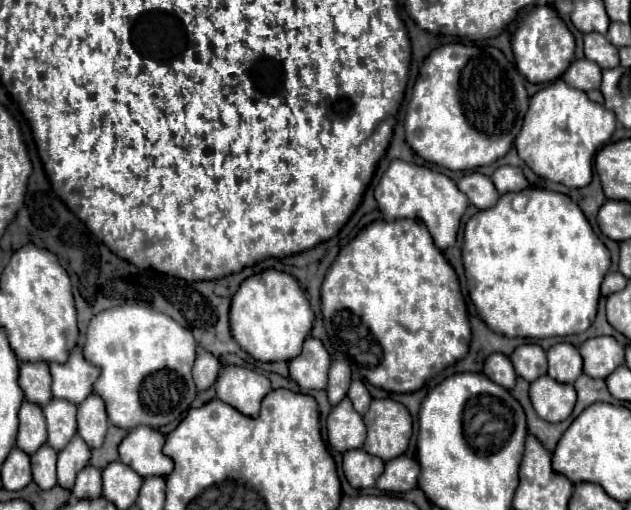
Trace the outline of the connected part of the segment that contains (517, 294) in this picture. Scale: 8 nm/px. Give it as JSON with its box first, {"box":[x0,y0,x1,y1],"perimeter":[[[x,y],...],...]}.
{"box":[462,188,610,338],"perimeter":[[[528,188],[526,194],[530,202],[522,212],[512,210],[512,194],[504,194],[496,206],[476,212],[466,222],[462,260],[466,268],[470,300],[490,330],[510,338],[580,334],[596,318],[600,284],[610,268],[610,254],[594,236],[584,212],[566,194],[544,188]]]}

